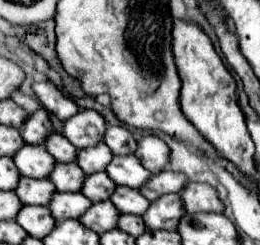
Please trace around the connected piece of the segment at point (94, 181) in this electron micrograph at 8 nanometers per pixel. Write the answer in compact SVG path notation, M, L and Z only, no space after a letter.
M99 172L99 174L93 174L93 176L85 178L85 184L83 184L81 192L91 202L103 202L103 200L111 198L111 192L115 192L115 188L117 186L111 182L111 178L107 176L107 172Z

